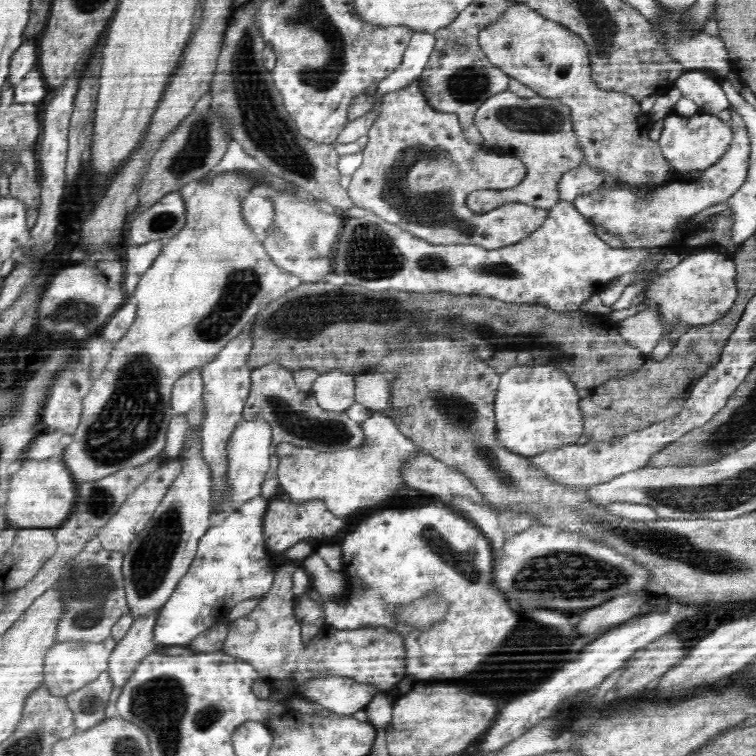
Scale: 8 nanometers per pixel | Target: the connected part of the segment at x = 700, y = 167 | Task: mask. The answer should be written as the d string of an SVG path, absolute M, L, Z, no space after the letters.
M670 114L664 118L660 140L661 153L670 163L676 179L694 181L700 174L720 160L720 156L728 150L732 143L732 129L718 115L698 114L685 118L682 115Z

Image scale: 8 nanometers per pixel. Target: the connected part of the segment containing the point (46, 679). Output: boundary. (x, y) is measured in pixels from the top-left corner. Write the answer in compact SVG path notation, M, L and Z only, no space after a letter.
M56 641L45 654L43 668L43 685L52 696L65 697L80 687L96 680L107 670L110 658L110 644L84 641Z

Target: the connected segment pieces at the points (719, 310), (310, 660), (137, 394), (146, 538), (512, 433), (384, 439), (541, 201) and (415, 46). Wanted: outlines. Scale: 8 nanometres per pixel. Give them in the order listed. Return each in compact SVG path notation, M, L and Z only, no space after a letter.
M710 246L690 250L678 266L666 270L652 284L652 288L646 290L646 298L650 300L648 304L662 316L665 330L676 330L676 326L686 330L710 326L731 309L736 297L734 258L720 254L716 248L710 249Z
M286 562L275 567L270 590L251 613L229 622L229 633L221 650L249 662L260 678L274 684L292 676L296 686L303 688L310 676L344 676L353 681L374 685L379 691L392 690L404 674L404 640L402 632L386 626L364 626L358 630L336 630L329 626L318 633L318 638L304 644L301 625L294 616L296 596L293 593L293 574L299 562Z
M224 172L218 176L212 176L212 180L206 186L200 186L198 190L185 202L186 207L186 222L185 225L173 236L167 239L168 244L164 244L160 251L160 256L157 256L150 268L140 277L138 286L132 295L137 302L138 310L134 323L130 326L128 333L120 340L116 341L115 349L112 350L110 361L106 366L105 373L94 382L92 390L88 392L88 396L82 402L81 419L74 434L70 436L70 443L65 448L62 456L64 464L67 464L68 471L72 472L72 478L75 479L77 485L84 484L84 482L94 482L106 476L110 476L124 470L124 468L138 467L152 461L160 452L163 452L166 442L166 433L168 424L176 415L172 410L172 394L173 387L176 385L178 378L182 378L186 372L202 368L206 364L213 362L223 346L230 343L234 338L238 337L245 327L252 321L254 316L268 306L273 300L278 300L288 292L288 272L282 270L276 263L268 256L264 250L263 243L255 237L251 226L244 222L242 215L242 204L238 194L244 190L251 191L254 188L254 182L250 178L246 178L240 172Z
M200 426L188 428L179 457L182 462L181 474L169 486L149 524L123 553L121 573L124 577L127 610L135 619L161 612L182 576L188 572L196 556L199 540L210 528L212 468L211 464L204 461L199 434Z
M552 364L512 366L500 374L495 400L499 445L528 458L573 445L583 434L580 402L578 389L558 367Z
M378 413L372 414L359 425L364 431L366 444L353 449L318 451L294 443L278 444L274 450L280 460L278 488L295 503L322 498L327 509L338 518L357 517L365 511L369 512L372 509L370 506L387 504L405 484L405 463L414 454L424 452L400 432L394 420Z
M509 90L500 91L490 98L484 99L480 108L476 110L473 121L481 137L484 138L486 149L501 149L505 154L515 156L521 160L527 168L525 179L515 187L506 190L476 190L467 196L467 207L478 214L488 210L494 210L498 206L504 206L508 202L522 202L528 206L539 209L550 209L559 201L558 184L563 174L575 169L583 163L583 149L576 139L574 126L571 123L571 110L559 100L554 98L544 98L536 95L532 98L520 98L517 94L512 94Z
M418 31L412 34L408 46L402 56L402 62L390 76L377 84L379 94L385 95L411 85L412 81L420 78L424 67L435 47L435 36L428 32Z

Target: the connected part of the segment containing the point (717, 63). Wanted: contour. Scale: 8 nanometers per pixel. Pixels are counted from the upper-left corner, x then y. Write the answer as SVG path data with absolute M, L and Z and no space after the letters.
M696 34L684 42L668 42L664 49L686 71L707 70L718 79L725 79L731 71L727 48L718 36Z

